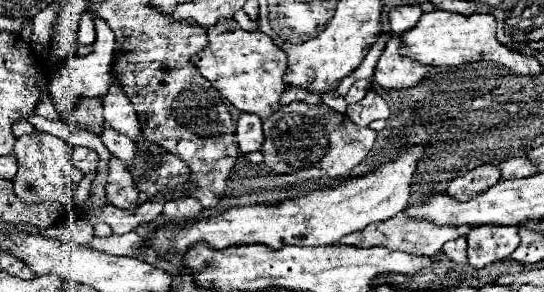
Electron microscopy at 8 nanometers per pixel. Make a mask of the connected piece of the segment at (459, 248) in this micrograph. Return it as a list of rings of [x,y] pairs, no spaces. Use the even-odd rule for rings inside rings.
[[[459,237],[459,239],[445,243],[443,253],[455,263],[467,263],[467,241],[465,241],[465,237]]]

